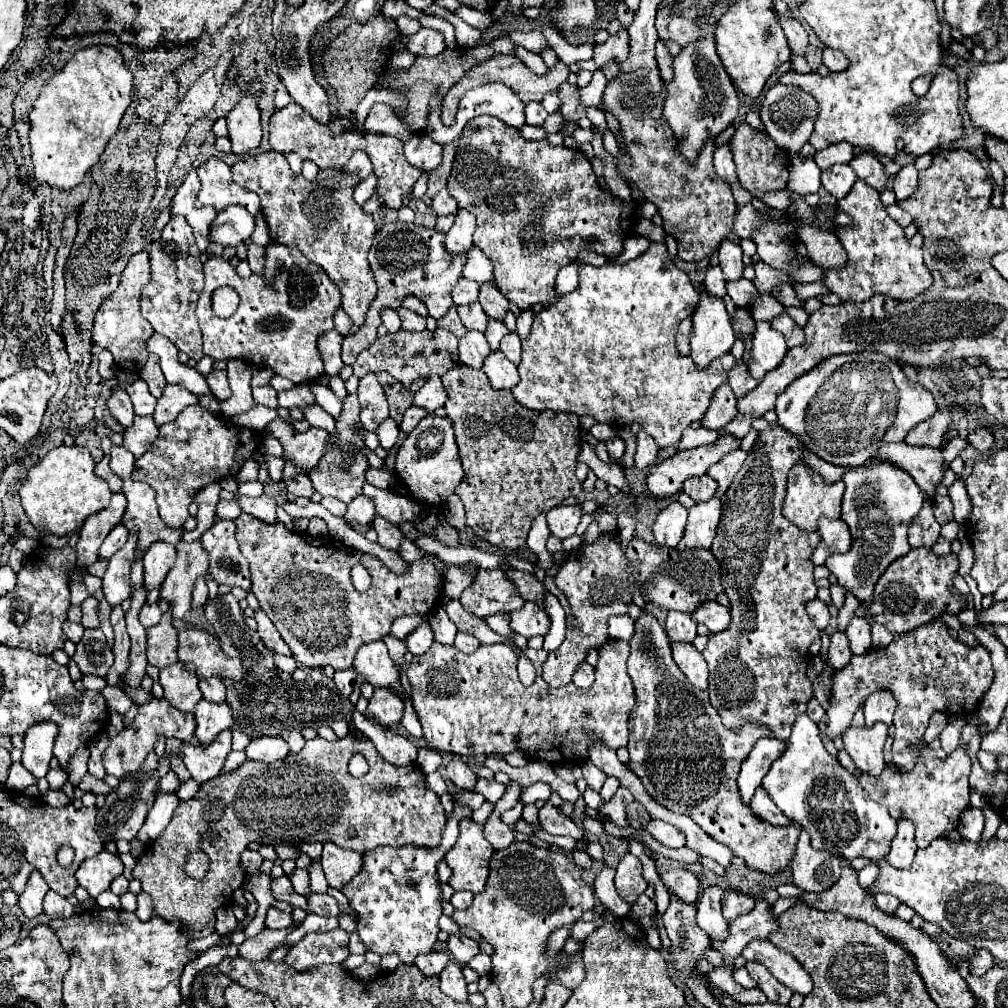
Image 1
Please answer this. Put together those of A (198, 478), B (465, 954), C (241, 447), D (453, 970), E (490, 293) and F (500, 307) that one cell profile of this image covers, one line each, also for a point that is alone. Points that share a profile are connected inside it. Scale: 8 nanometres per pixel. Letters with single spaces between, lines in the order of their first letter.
A C
B
D
E F

